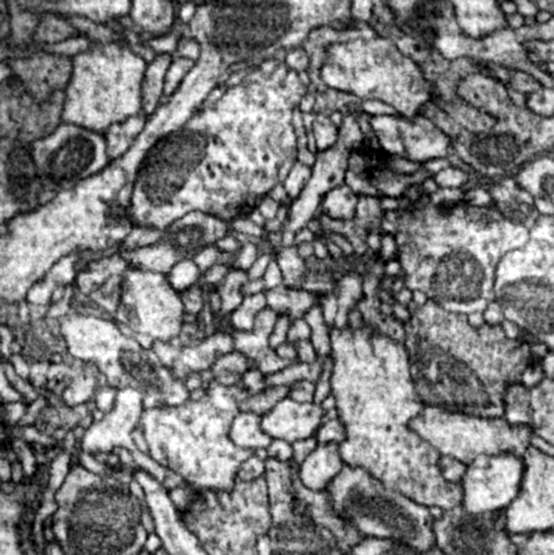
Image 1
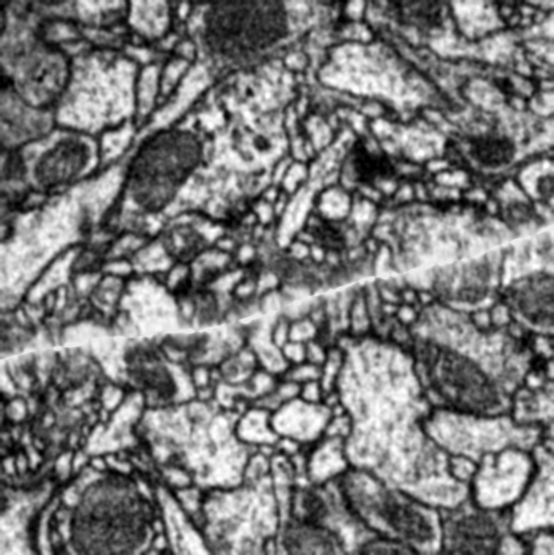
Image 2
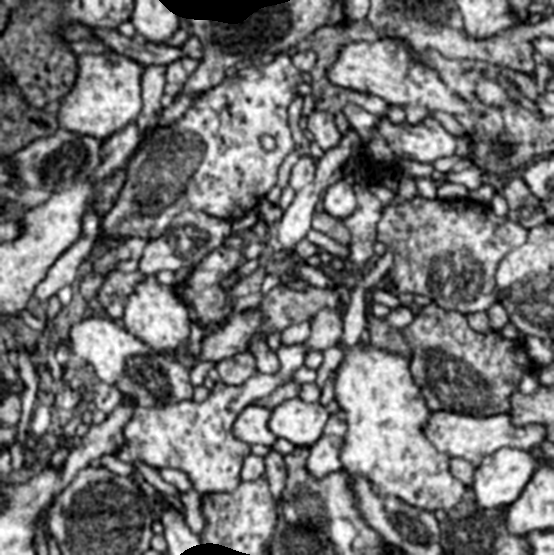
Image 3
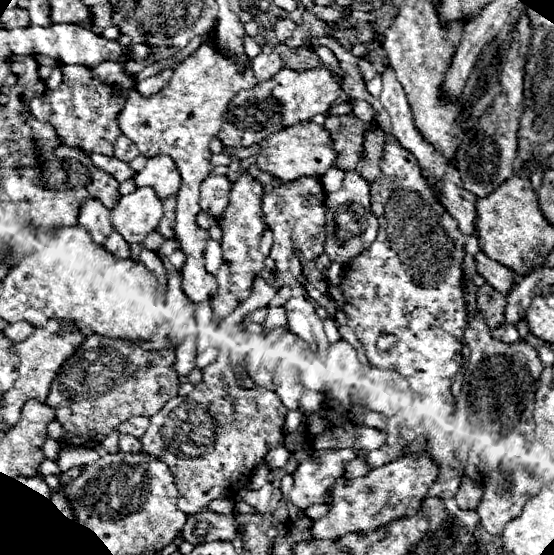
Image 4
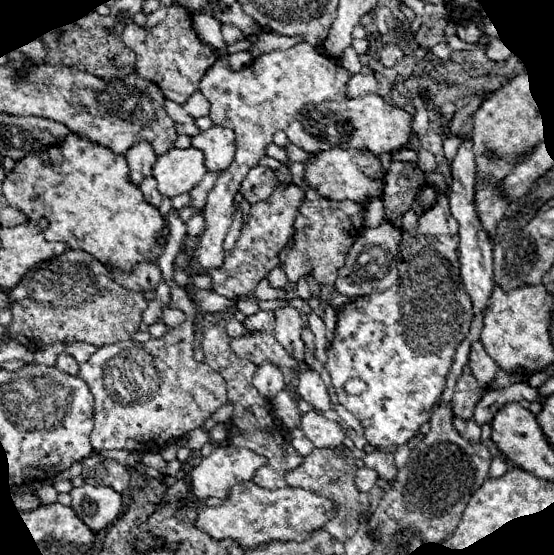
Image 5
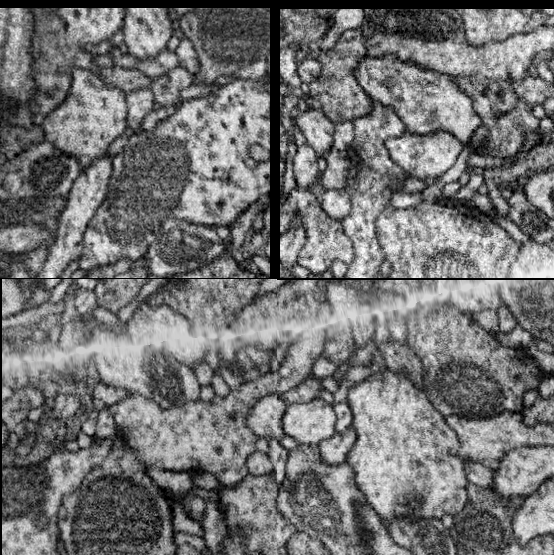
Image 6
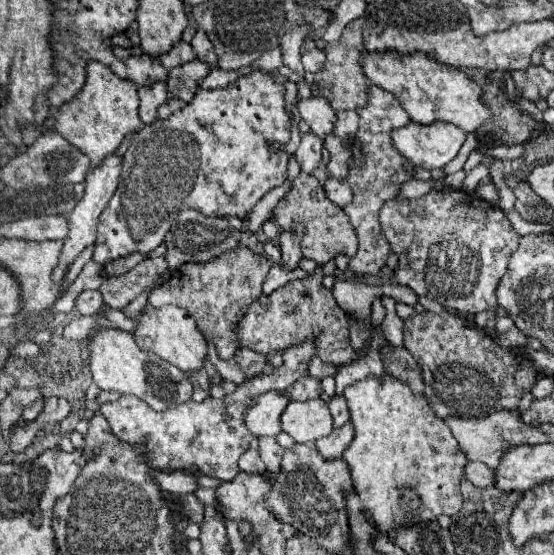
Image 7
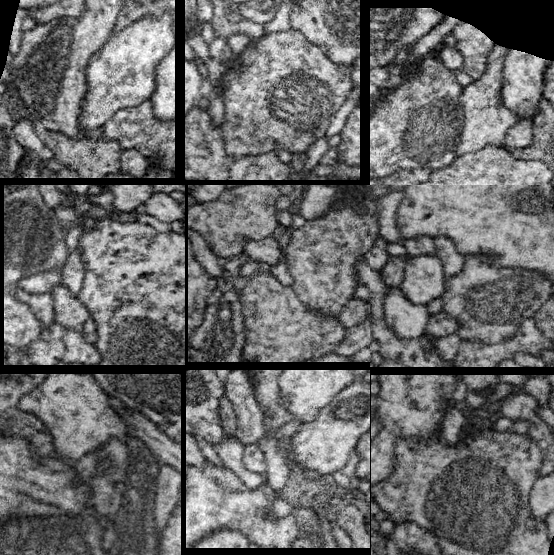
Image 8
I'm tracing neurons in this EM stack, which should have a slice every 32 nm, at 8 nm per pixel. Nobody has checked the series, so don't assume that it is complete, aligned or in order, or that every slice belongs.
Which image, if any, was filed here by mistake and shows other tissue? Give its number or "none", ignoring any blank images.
none

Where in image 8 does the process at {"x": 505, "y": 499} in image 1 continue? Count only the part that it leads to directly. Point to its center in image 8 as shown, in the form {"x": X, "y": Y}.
{"x": 523, "y": 71}

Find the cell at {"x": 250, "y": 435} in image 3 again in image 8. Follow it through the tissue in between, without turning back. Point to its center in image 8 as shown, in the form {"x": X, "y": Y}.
{"x": 407, "y": 320}

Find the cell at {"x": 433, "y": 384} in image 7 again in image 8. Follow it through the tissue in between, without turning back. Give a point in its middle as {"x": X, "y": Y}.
{"x": 419, "y": 125}

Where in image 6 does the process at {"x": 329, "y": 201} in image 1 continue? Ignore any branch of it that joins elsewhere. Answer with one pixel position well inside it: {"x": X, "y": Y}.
{"x": 337, "y": 204}

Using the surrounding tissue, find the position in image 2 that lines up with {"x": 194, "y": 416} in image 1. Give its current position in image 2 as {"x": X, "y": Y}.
{"x": 199, "y": 415}

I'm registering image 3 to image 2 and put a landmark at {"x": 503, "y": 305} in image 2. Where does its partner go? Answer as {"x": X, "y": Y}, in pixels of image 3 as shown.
{"x": 498, "y": 306}

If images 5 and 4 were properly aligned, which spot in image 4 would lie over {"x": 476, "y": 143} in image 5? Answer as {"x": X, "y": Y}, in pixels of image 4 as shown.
{"x": 397, "y": 71}

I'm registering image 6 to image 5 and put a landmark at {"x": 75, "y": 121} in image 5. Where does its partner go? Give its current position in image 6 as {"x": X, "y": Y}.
{"x": 368, "y": 519}

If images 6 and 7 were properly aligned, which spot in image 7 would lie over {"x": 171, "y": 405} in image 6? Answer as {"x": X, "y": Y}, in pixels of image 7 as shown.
{"x": 164, "y": 405}

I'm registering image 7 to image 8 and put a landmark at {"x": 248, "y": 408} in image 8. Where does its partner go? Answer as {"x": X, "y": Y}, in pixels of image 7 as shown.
{"x": 136, "y": 284}

